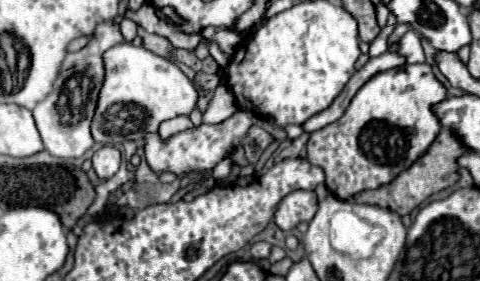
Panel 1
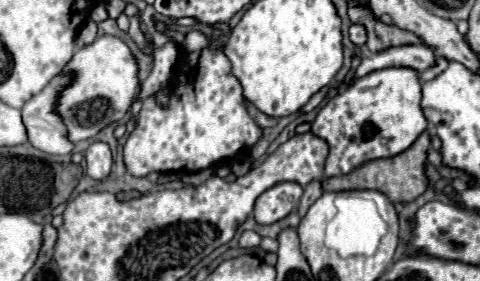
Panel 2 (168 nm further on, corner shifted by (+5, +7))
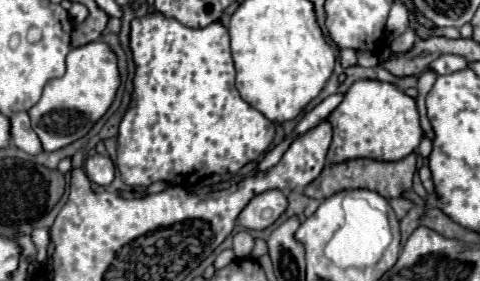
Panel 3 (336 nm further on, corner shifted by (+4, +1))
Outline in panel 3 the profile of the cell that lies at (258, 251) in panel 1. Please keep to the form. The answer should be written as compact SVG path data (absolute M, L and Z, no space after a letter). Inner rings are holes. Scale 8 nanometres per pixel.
M241 231L241 233L237 233L233 237L233 251L235 251L235 255L239 259L249 257L249 253L253 251L253 247L255 247L255 239L247 231Z

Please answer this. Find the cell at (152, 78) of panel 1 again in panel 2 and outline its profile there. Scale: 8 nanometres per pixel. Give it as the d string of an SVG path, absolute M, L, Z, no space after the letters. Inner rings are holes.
M104 35L78 49L62 69L62 75L70 75L70 85L60 91L56 107L56 113L66 125L68 141L78 143L82 139L90 139L108 123L120 121L140 91L136 73L136 59L132 57L128 45L118 37Z

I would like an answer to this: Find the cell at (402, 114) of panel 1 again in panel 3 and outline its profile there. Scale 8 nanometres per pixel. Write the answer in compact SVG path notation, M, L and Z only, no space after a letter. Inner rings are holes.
M375 79L355 81L345 93L341 105L327 117L327 121L333 127L333 143L327 153L329 163L345 163L357 157L399 161L413 153L423 139L415 99L397 85Z

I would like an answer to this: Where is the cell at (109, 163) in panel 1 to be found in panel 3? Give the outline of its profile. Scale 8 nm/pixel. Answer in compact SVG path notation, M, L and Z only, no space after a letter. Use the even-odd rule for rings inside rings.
M91 155L85 161L87 177L97 185L109 185L115 177L115 165L107 155Z

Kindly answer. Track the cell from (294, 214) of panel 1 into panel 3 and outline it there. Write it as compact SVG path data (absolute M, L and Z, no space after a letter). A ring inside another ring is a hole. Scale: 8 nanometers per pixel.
M279 189L265 191L253 197L251 203L241 211L239 223L247 229L265 229L285 213L287 205L289 201Z

